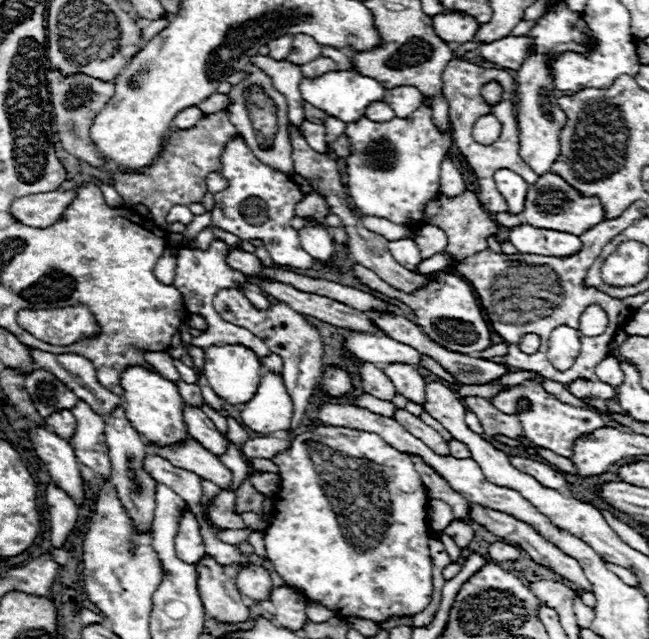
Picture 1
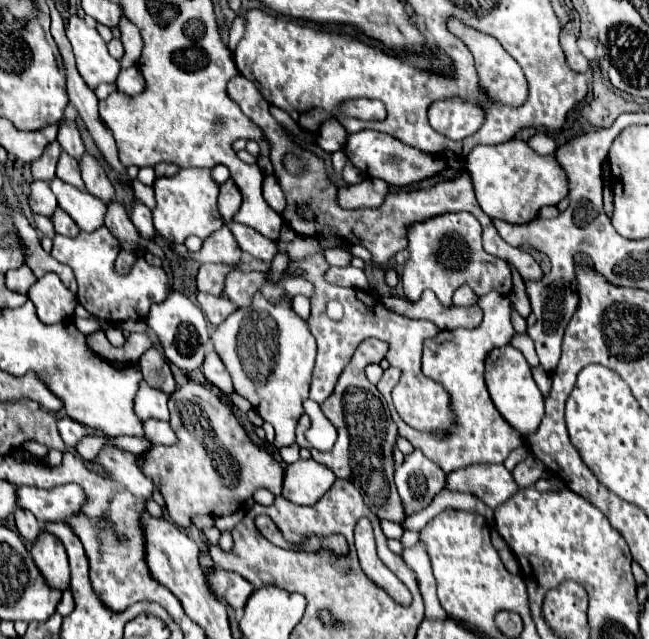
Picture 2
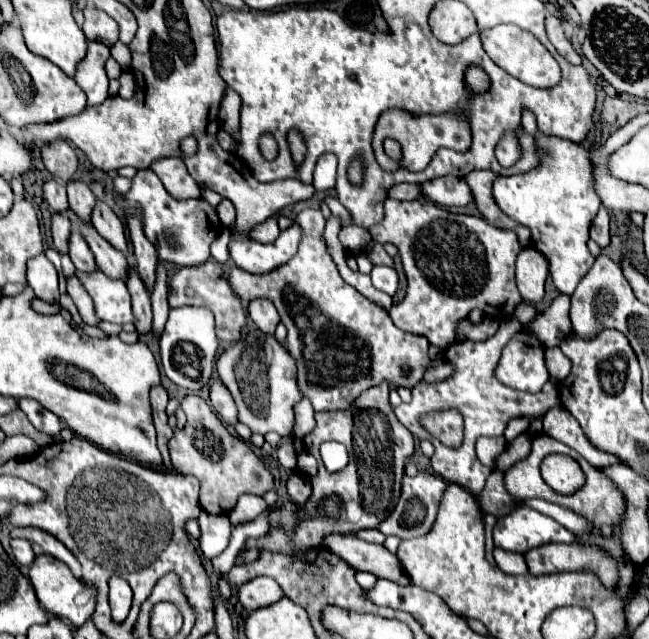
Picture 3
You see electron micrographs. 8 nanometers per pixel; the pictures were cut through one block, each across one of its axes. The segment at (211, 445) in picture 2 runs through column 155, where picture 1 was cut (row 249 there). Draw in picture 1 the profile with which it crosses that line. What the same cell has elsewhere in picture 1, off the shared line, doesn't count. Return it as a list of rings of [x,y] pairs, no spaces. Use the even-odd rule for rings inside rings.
[[[464,190],[456,198],[446,198],[444,194],[438,194],[438,200],[434,200],[434,204],[430,204],[430,208],[426,208],[426,224],[438,226],[438,228],[442,228],[448,234],[446,252],[454,258],[454,262],[446,270],[452,270],[452,272],[456,272],[458,260],[462,260],[462,258],[466,258],[466,256],[470,256],[474,252],[480,252],[484,248],[488,248],[486,238],[492,236],[492,234],[496,234],[496,230],[498,230],[498,224],[482,208],[482,204],[478,202],[476,194],[468,192],[468,190]]]

